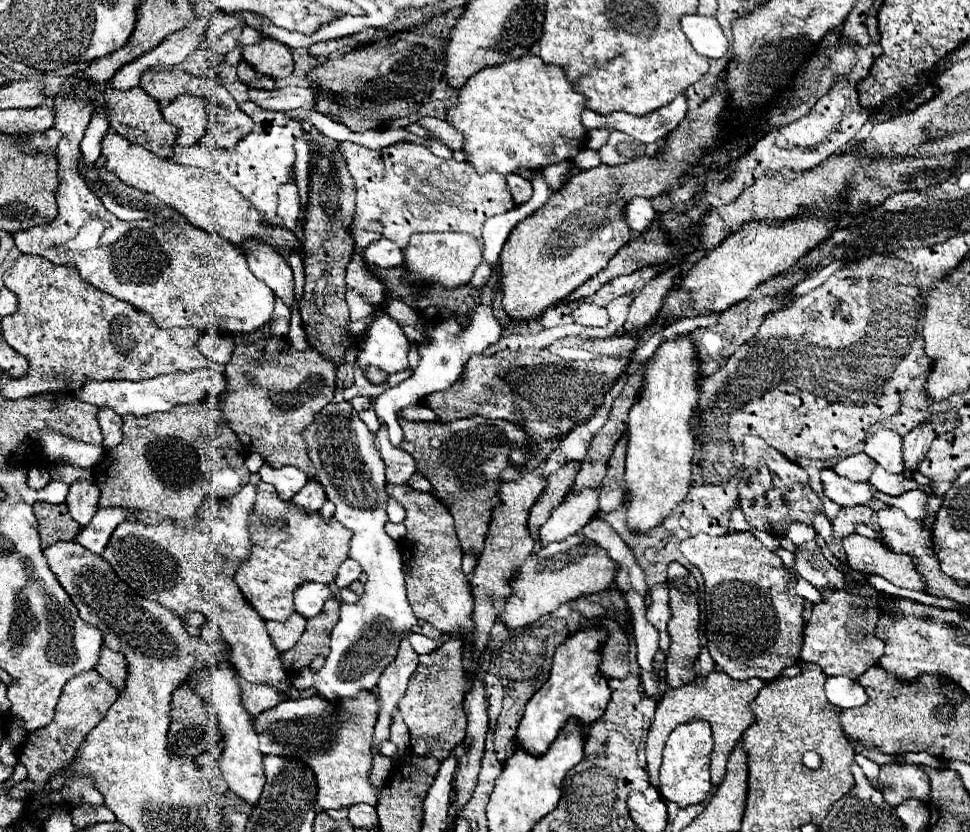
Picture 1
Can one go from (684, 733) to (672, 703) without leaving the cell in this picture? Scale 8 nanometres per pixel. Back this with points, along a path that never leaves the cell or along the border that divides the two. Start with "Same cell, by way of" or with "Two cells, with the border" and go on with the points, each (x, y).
Two cells, with the border (661, 765), (663, 750), (673, 728), (676, 728), (680, 723), (697, 718), (708, 720), (712, 730), (713, 749), (710, 755), (711, 763)

